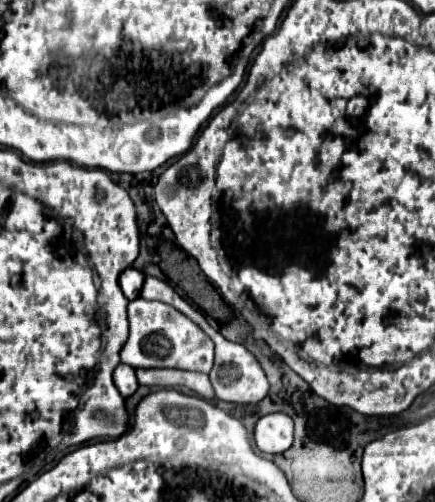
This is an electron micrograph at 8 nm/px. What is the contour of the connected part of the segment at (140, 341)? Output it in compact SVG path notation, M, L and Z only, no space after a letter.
M137 298L129 302L129 338L121 350L121 362L133 368L179 368L193 372L211 372L213 340L185 314L163 302Z

